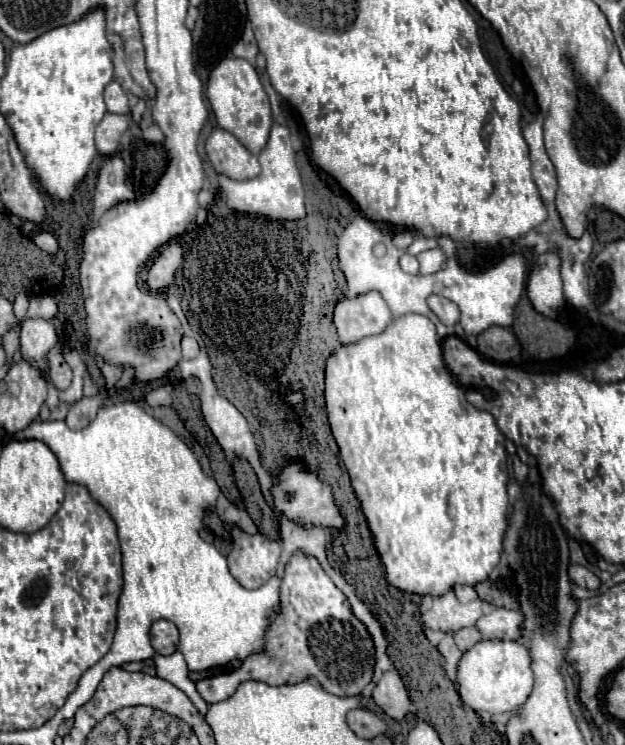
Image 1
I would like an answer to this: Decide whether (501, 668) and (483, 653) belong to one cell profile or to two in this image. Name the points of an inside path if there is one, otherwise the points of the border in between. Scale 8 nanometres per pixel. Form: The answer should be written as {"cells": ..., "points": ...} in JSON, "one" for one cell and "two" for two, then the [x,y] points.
{"cells":"one","points":[[497,667]]}

